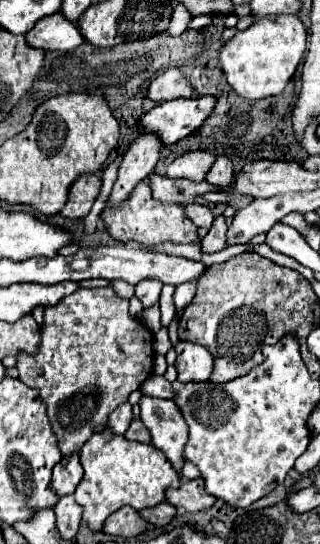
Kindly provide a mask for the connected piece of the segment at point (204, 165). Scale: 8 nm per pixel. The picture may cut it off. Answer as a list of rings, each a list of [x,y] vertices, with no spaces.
[[[205,150],[185,152],[167,166],[167,176],[169,178],[189,178],[189,180],[201,182],[205,178],[205,174],[209,172],[213,160],[215,160],[215,156]]]

